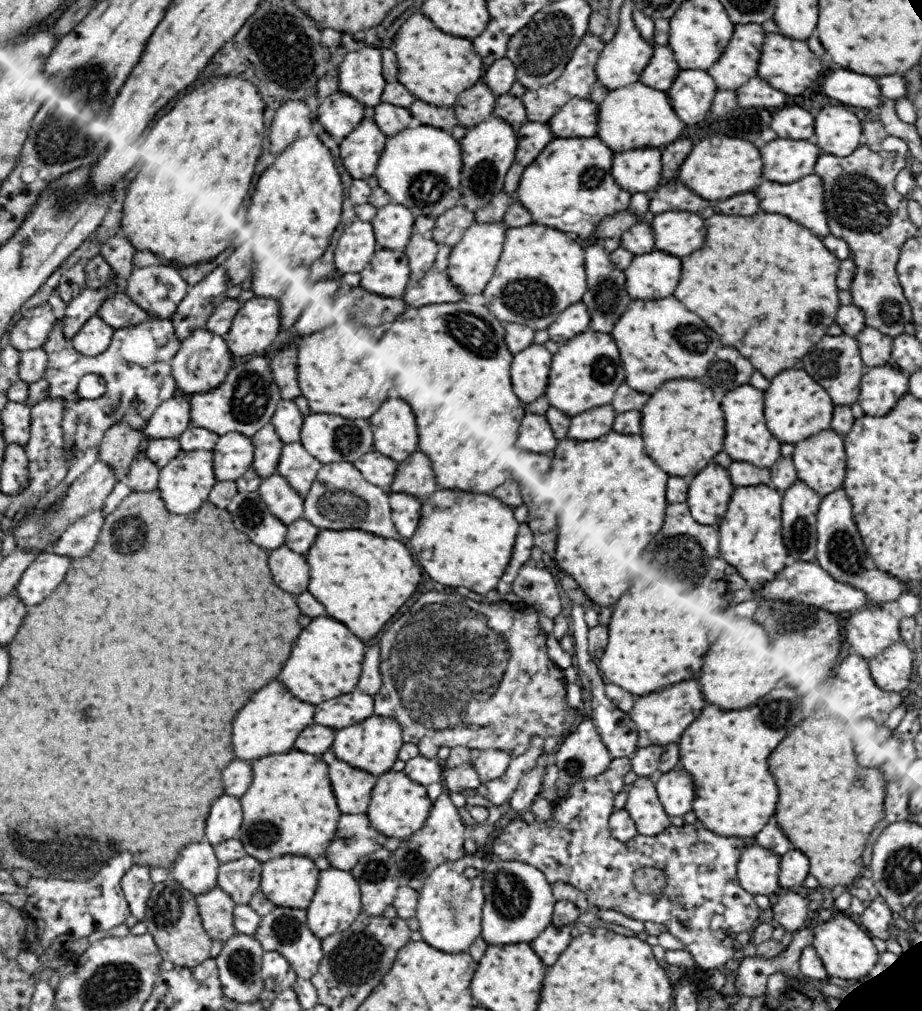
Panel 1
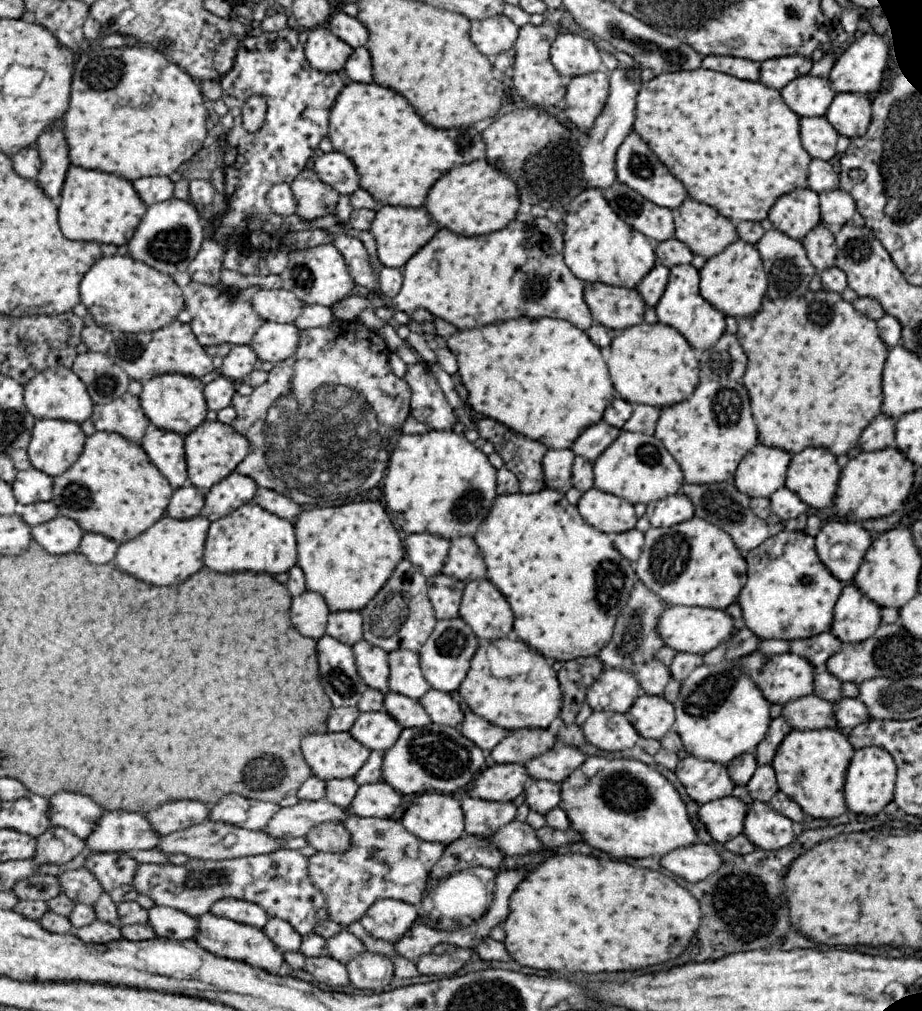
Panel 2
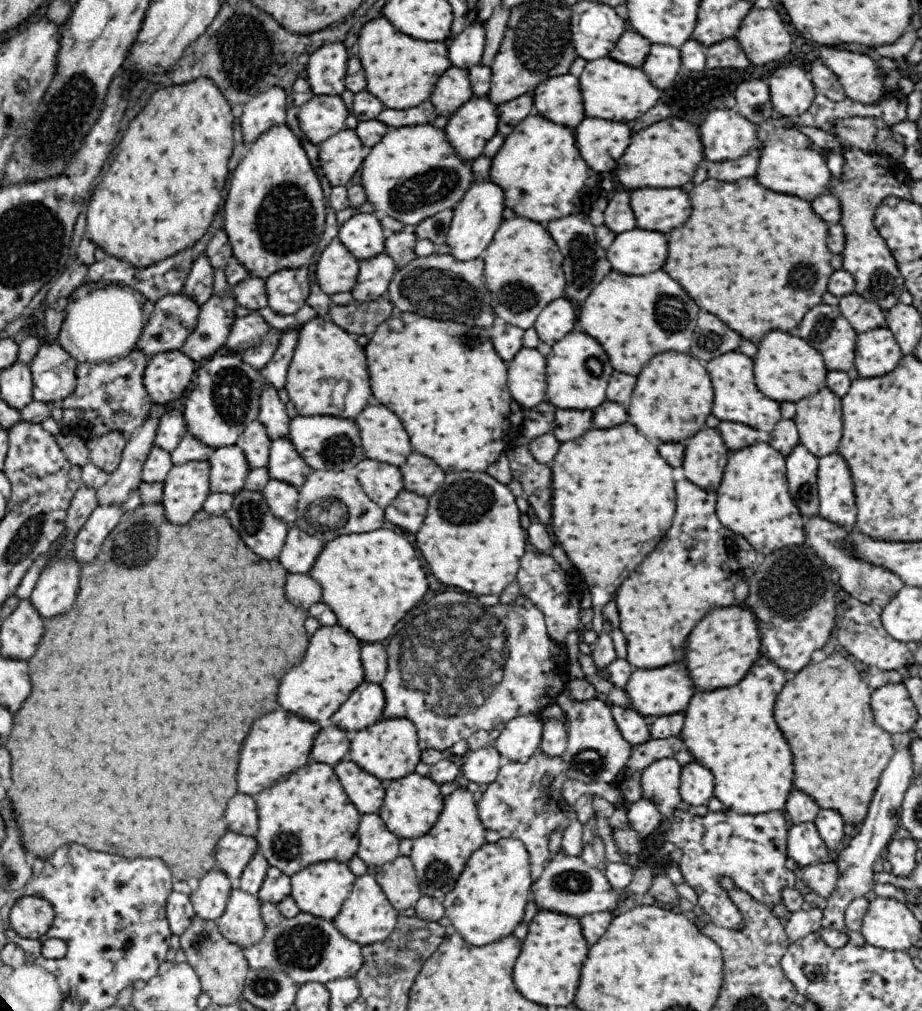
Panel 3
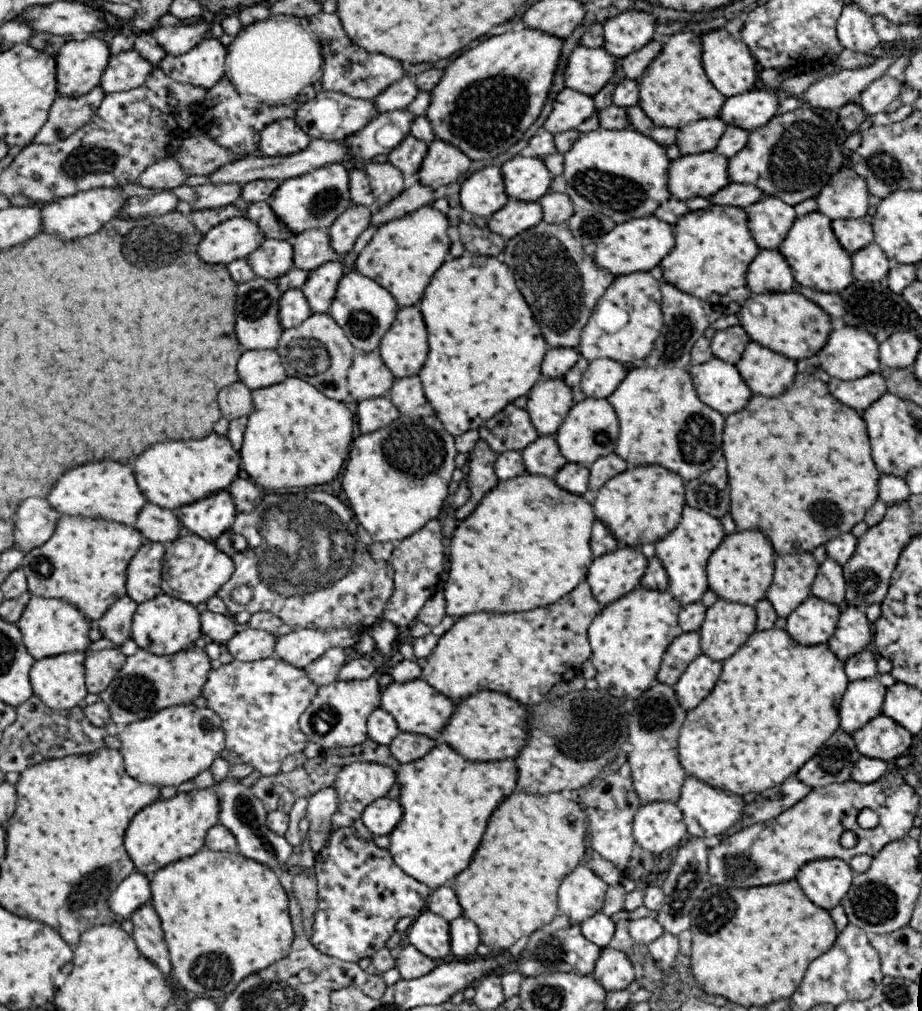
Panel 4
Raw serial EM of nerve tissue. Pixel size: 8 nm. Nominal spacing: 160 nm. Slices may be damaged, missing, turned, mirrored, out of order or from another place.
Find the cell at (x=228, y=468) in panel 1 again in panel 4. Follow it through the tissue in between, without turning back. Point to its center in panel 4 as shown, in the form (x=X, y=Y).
(x=275, y=259)

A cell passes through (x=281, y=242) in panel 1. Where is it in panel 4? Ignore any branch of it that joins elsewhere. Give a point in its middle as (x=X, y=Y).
(x=489, y=97)

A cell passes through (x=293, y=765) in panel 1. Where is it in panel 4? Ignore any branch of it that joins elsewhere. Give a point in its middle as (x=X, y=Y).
(x=88, y=562)

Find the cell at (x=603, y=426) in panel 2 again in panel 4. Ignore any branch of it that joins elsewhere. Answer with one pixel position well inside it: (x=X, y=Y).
(x=542, y=457)

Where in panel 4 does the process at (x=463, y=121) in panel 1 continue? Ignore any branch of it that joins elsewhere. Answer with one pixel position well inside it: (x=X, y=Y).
(x=703, y=136)

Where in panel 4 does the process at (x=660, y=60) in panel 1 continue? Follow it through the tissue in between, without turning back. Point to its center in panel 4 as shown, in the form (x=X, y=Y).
(x=853, y=234)

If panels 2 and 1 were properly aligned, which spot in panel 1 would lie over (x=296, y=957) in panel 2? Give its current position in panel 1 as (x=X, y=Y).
(x=2, y=387)

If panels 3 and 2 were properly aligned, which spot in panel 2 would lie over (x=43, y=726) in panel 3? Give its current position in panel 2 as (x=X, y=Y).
(x=69, y=771)

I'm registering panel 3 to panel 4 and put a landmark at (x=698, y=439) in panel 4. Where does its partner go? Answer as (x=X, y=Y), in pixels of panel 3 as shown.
(x=665, y=304)

